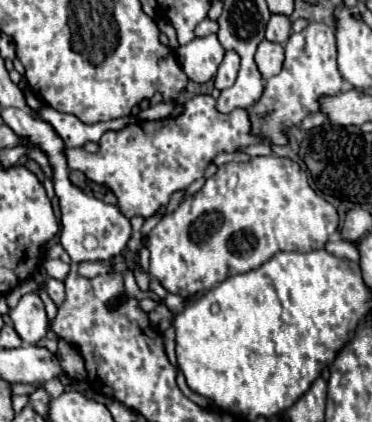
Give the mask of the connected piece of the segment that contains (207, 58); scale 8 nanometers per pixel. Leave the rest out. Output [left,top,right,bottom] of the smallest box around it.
[175,34,225,84]

